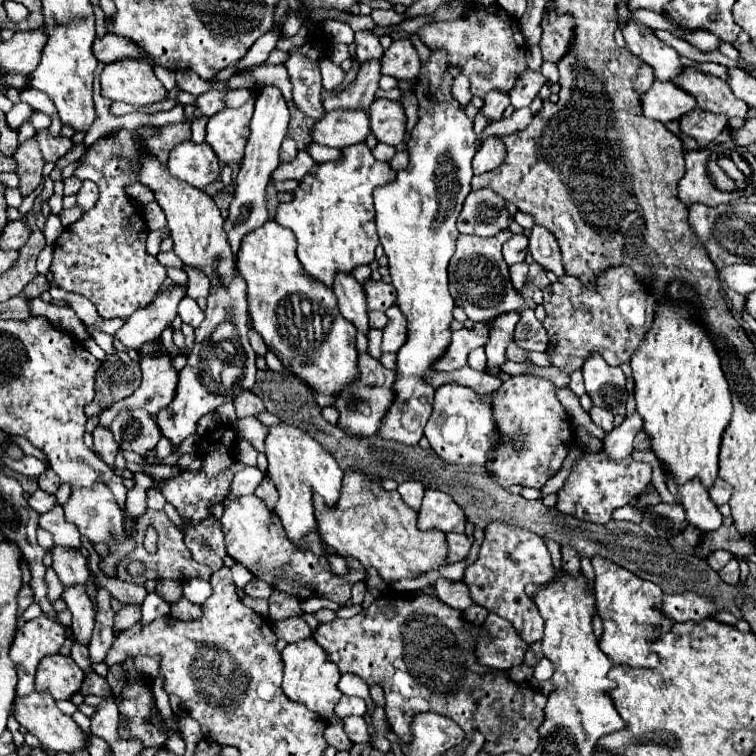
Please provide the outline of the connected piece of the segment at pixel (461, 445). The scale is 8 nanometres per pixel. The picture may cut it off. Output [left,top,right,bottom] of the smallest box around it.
[425,383,499,465]

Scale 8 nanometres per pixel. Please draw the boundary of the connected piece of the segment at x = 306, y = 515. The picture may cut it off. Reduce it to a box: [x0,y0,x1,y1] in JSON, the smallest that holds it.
[265,423,343,553]

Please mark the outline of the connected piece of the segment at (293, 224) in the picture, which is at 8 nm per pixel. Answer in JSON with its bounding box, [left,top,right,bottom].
[275,143,395,287]

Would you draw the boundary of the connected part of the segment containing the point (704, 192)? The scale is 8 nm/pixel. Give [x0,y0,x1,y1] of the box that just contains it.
[679,151,739,207]

